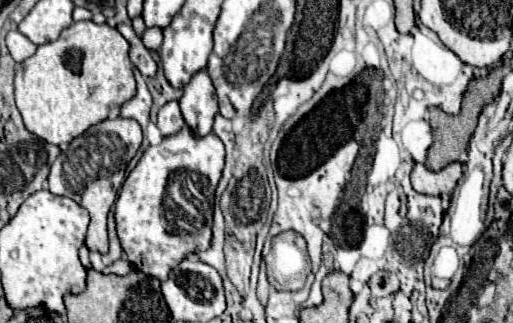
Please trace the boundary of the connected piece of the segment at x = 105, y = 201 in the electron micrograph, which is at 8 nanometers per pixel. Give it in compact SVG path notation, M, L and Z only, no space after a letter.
M122 117L106 119L90 127L90 131L86 131L84 135L76 137L72 141L72 147L62 151L54 161L54 165L50 167L48 189L54 195L70 197L90 213L90 227L86 237L86 247L90 251L98 251L102 255L108 253L106 217L116 201L118 189L126 179L126 165L134 159L140 145L142 145L142 129L138 127L138 123L134 123L134 119L122 119Z

